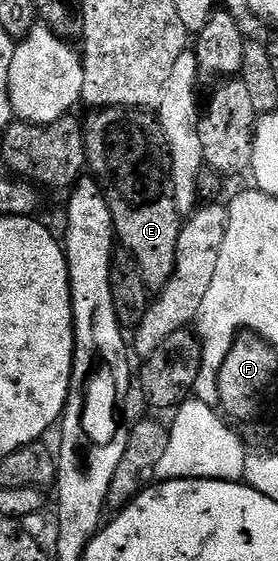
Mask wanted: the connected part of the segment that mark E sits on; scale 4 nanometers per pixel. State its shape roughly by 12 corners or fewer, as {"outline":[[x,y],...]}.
{"outline":[[96,108],[86,168],[148,290],[175,270],[181,214],[163,131]]}

